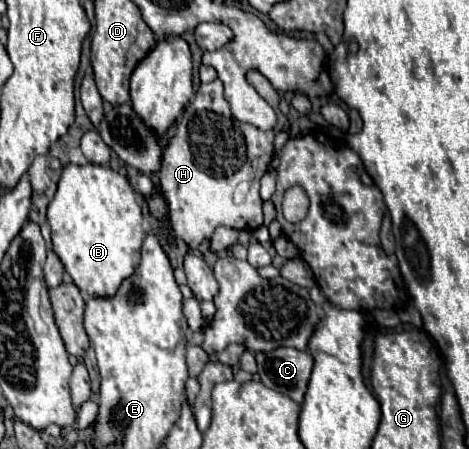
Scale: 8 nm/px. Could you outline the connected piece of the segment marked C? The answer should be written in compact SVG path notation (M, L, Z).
M276 348L266 354L256 354L256 362L264 386L286 394L298 404L304 402L314 366L314 358L310 352L302 352L296 348Z

